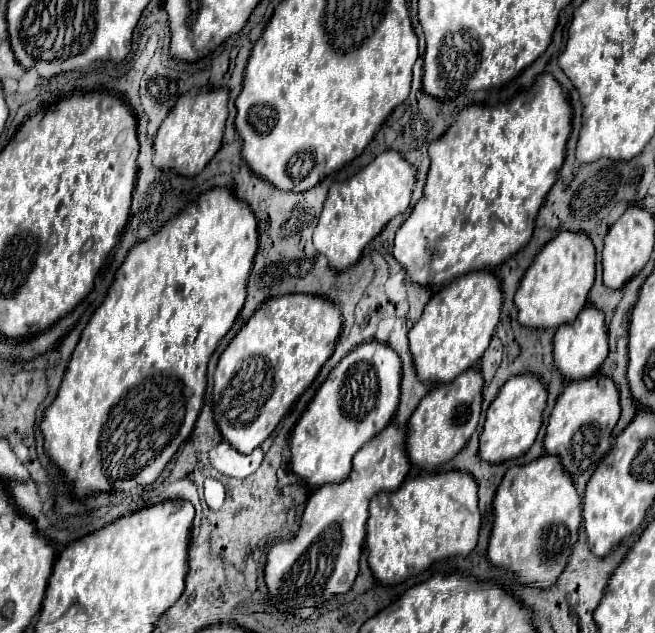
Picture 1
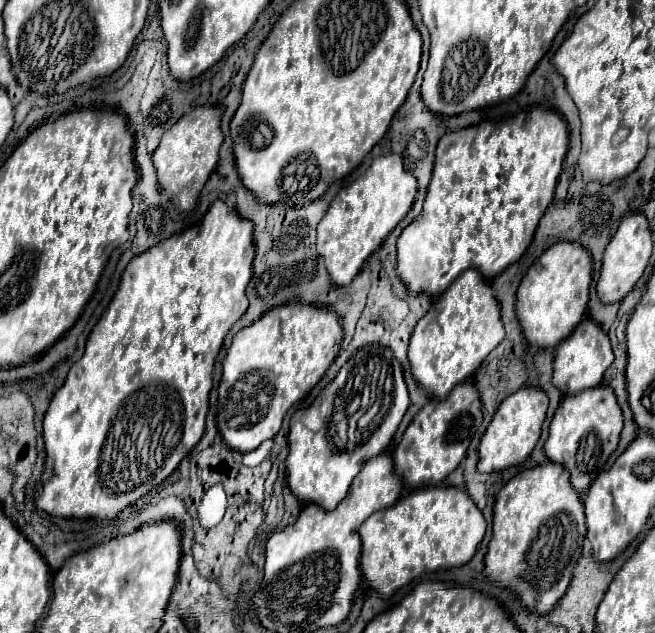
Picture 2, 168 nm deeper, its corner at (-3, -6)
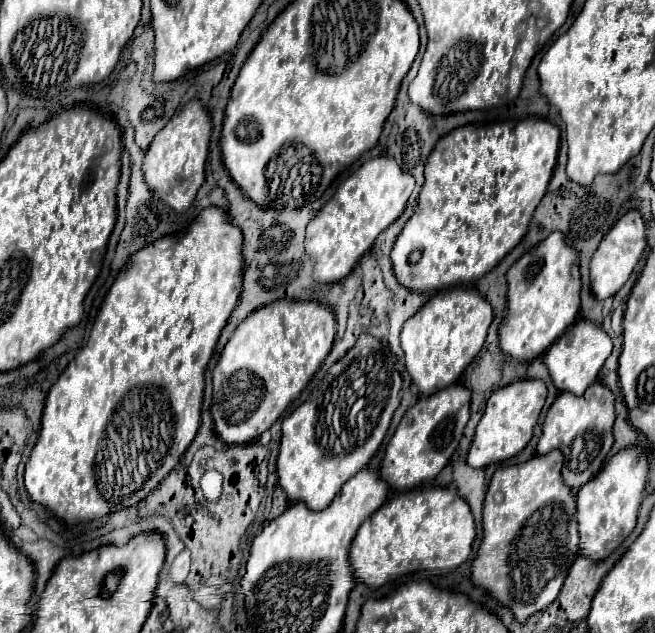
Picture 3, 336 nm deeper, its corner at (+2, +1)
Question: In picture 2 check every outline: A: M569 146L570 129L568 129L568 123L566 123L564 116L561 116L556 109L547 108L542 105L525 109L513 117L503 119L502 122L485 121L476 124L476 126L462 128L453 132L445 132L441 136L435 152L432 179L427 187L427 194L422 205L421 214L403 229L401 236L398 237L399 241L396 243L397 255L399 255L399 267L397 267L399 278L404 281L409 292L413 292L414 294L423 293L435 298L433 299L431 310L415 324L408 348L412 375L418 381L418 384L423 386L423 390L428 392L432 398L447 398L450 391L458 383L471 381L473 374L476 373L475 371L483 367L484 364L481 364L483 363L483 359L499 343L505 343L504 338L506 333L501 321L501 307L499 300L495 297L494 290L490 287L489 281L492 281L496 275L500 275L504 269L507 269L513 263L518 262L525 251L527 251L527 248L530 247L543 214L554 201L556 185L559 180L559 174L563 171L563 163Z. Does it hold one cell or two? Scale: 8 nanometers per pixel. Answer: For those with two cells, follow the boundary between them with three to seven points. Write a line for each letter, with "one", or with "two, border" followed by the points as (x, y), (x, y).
A: two, border (488, 281), (474, 268), (471, 268), (465, 270), (439, 295), (434, 297)

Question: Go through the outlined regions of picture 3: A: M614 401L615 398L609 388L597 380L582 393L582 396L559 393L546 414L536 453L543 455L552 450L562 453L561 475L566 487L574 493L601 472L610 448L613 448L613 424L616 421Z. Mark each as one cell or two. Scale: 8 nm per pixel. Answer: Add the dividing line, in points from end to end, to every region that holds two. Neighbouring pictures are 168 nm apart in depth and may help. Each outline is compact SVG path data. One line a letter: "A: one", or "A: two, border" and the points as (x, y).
A: one

